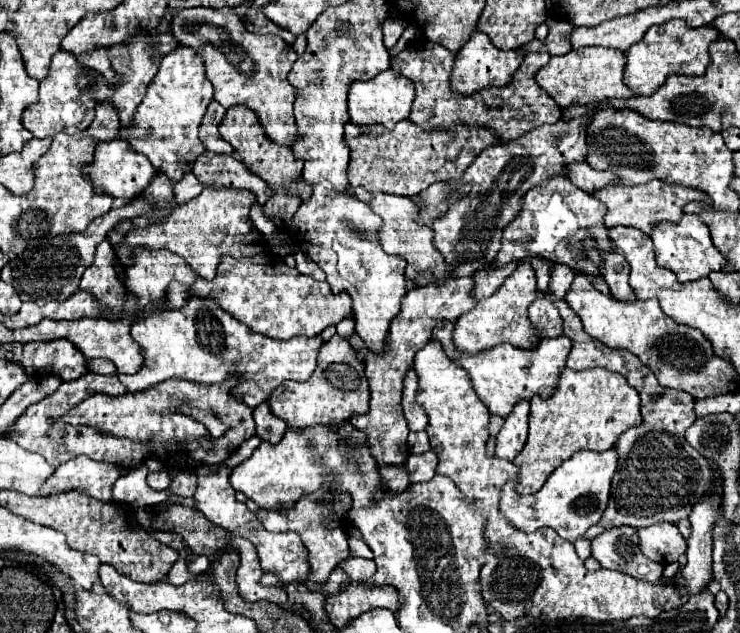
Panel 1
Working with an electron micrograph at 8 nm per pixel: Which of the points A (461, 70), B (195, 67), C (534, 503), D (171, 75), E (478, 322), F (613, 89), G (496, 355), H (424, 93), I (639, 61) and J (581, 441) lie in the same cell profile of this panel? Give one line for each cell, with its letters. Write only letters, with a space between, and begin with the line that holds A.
A
B D
C
E
F
G
H
I
J

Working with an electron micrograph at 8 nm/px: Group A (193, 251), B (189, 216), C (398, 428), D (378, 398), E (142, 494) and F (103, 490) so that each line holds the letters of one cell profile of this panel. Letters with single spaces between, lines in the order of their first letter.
A B
C D
E
F

